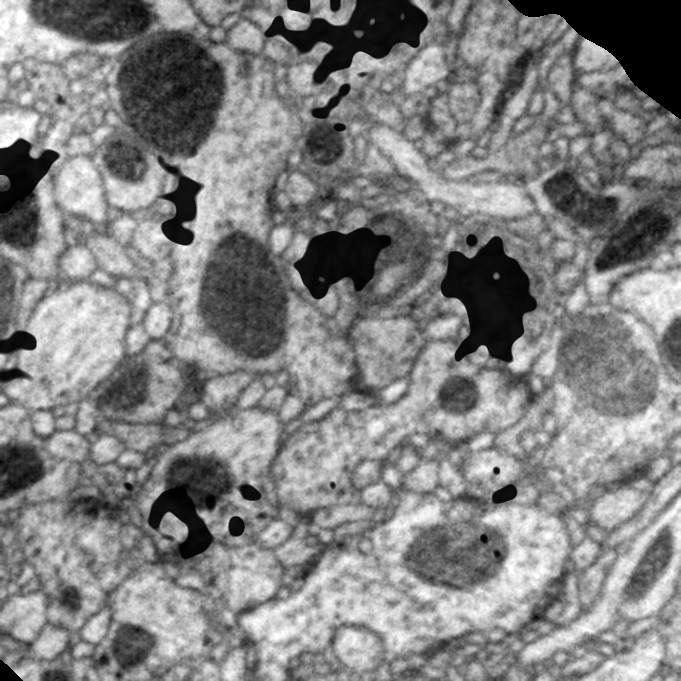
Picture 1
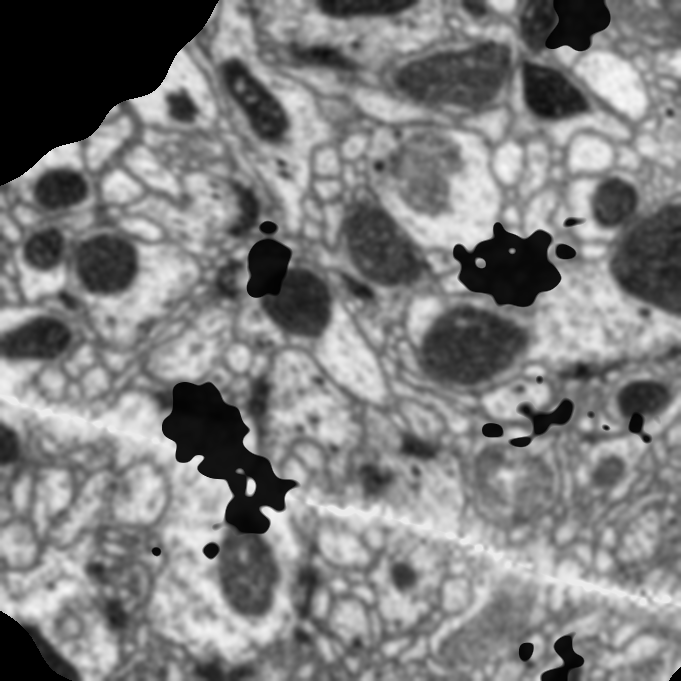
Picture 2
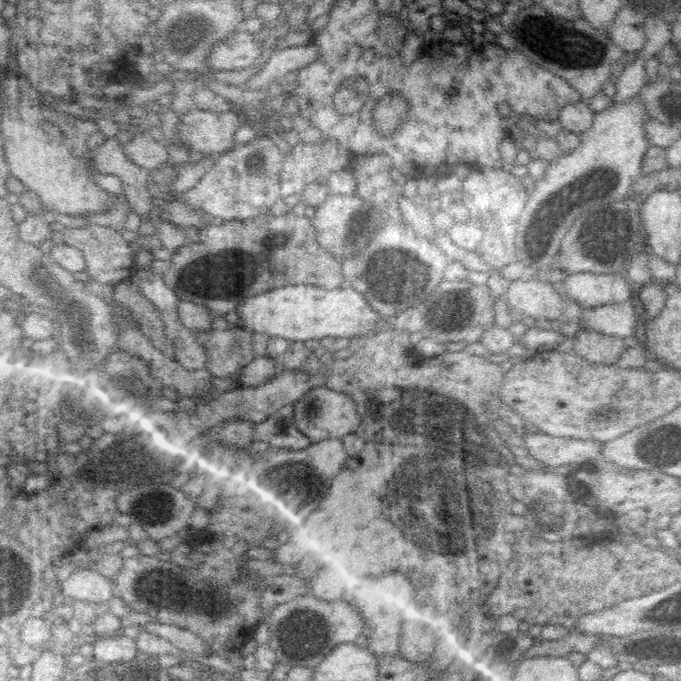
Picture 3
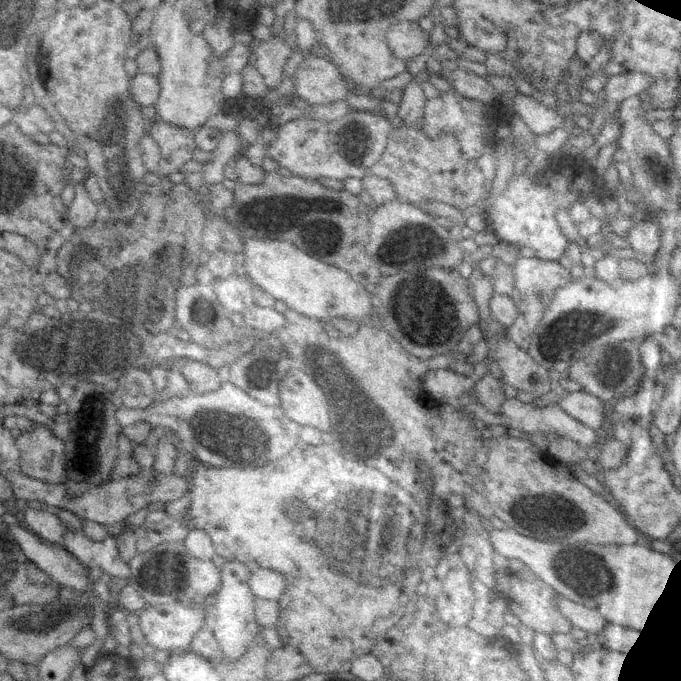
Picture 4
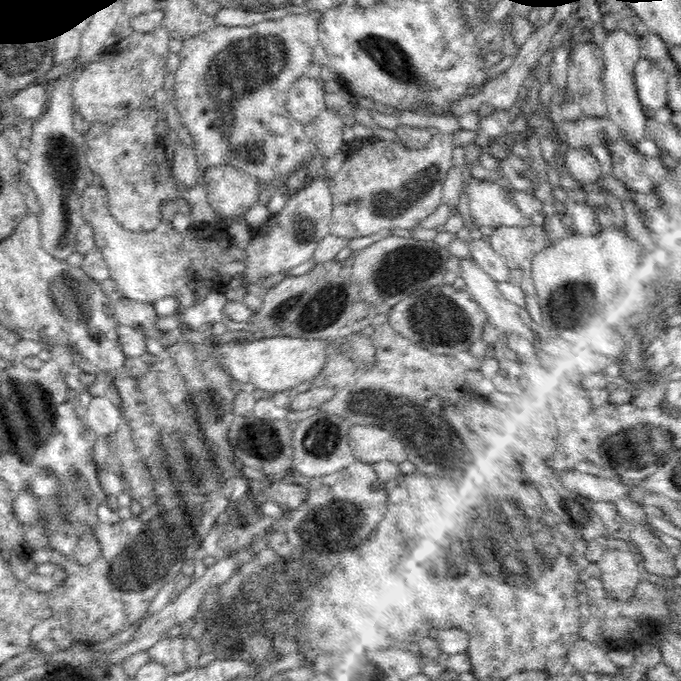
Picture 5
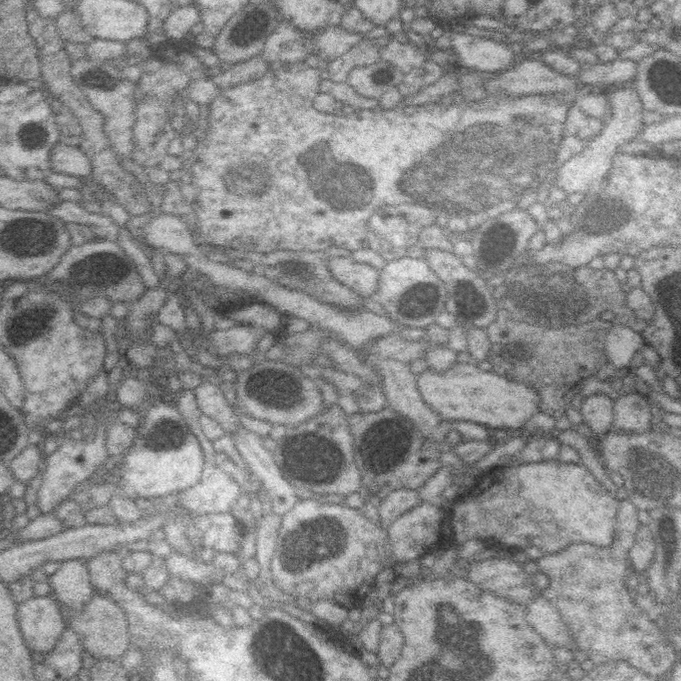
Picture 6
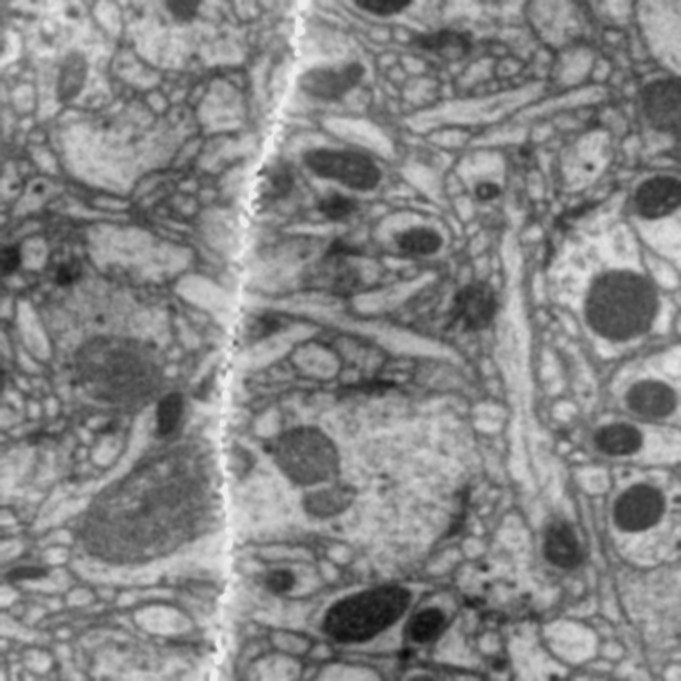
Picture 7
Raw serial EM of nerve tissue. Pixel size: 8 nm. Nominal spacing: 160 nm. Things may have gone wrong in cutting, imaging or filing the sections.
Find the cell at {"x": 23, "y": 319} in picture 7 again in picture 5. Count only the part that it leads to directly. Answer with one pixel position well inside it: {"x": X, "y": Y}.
{"x": 102, "y": 417}

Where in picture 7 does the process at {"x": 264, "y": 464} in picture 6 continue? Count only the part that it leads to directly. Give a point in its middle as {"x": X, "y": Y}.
{"x": 368, "y": 134}

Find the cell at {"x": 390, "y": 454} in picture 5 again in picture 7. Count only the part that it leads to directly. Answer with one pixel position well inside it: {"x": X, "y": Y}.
{"x": 311, "y": 360}

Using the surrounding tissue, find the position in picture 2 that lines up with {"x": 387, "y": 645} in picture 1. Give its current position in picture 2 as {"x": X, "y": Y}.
{"x": 144, "y": 516}

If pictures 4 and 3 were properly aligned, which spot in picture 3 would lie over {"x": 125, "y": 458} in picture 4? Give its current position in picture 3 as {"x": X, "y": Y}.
{"x": 212, "y": 550}

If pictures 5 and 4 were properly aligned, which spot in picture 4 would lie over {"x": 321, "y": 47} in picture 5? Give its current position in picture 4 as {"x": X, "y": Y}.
{"x": 453, "y": 7}

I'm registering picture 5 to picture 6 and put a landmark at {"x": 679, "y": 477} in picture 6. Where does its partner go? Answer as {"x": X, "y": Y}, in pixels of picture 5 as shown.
{"x": 36, "y": 288}

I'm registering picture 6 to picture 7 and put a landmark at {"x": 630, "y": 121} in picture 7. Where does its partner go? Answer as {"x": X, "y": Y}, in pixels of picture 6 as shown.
{"x": 29, "y": 509}

